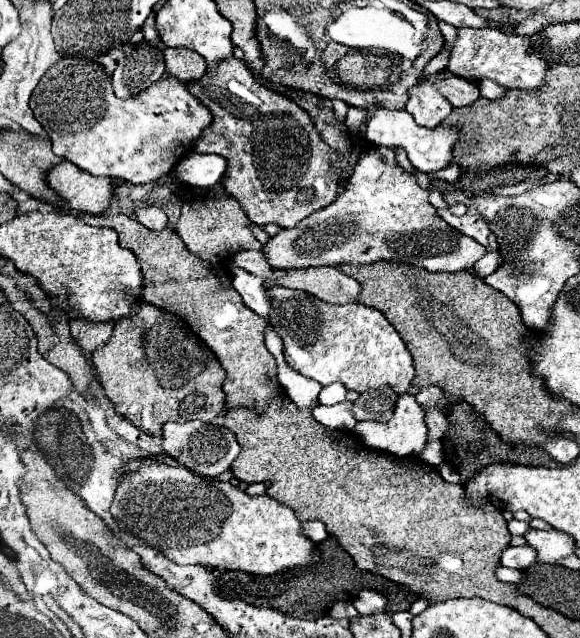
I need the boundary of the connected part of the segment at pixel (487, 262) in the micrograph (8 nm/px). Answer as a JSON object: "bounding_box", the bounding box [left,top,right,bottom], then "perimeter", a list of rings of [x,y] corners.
{"bounding_box":[474,251,500,279],"perimeter":[[[488,251],[480,261],[476,261],[474,265],[474,273],[476,277],[484,279],[488,277],[490,273],[494,273],[494,269],[500,265],[500,253],[498,251]]]}

